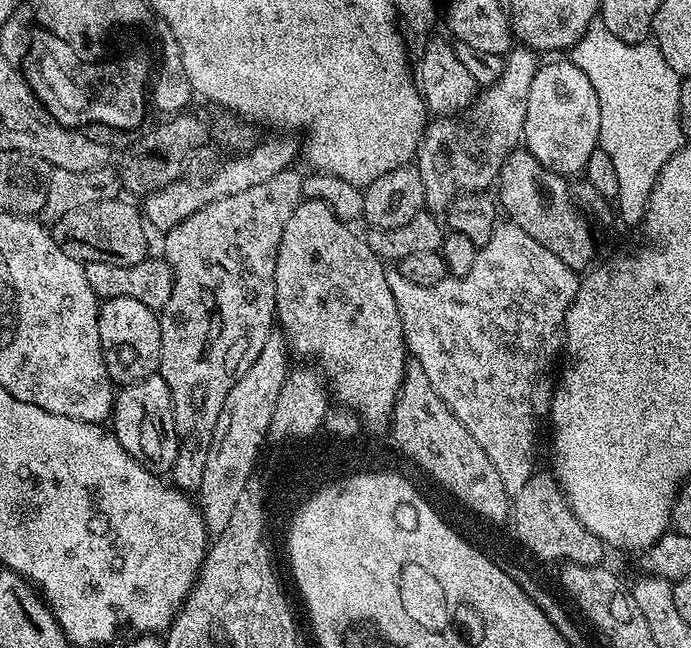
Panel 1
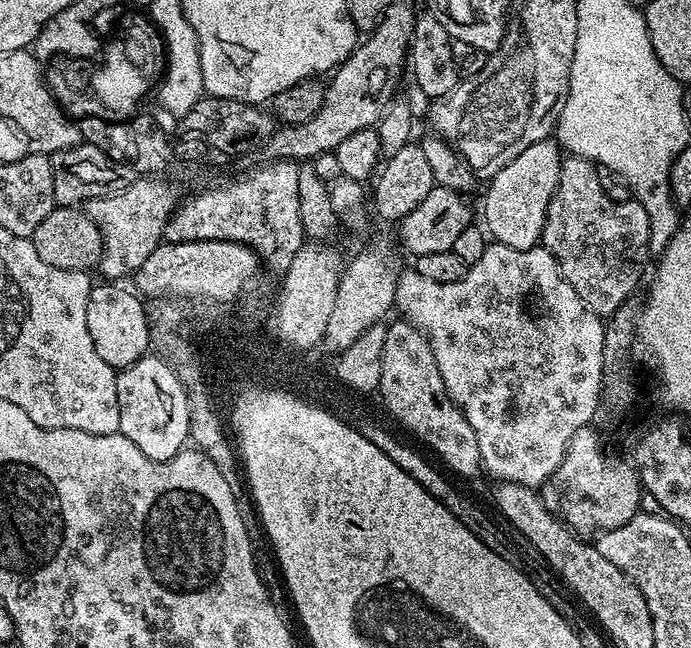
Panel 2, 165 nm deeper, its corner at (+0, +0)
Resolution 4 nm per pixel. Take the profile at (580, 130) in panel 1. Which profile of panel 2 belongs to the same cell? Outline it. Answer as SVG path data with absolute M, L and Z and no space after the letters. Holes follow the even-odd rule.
M545 138L534 142L534 146L526 146L514 162L502 166L496 176L487 181L488 193L484 196L484 220L483 227L487 235L495 243L502 246L514 246L514 250L526 250L535 248L541 243L544 234L544 223L546 222L546 210L550 206L550 198L558 186L558 174L560 173L560 162L562 149L555 139Z

